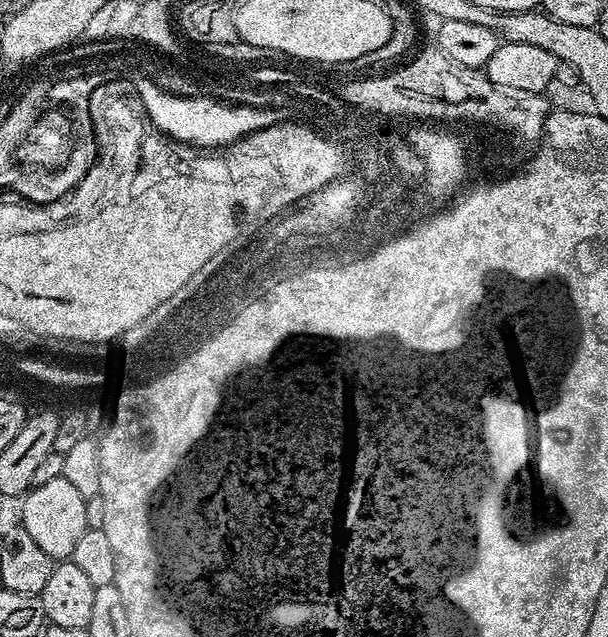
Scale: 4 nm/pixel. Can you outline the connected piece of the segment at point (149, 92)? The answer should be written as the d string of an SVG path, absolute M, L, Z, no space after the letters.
M151 79L135 81L138 94L146 106L148 116L161 132L180 140L183 144L195 144L198 148L218 150L223 144L233 144L243 136L263 128L269 128L285 119L283 107L259 107L252 104L229 103L208 96L179 96L160 87Z

